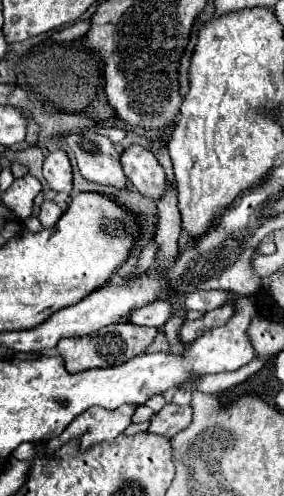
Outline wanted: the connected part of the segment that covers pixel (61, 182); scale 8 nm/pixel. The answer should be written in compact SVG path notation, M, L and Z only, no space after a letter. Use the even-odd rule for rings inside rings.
M62 149L50 153L44 161L44 179L56 193L70 195L72 191L72 169L66 153Z

